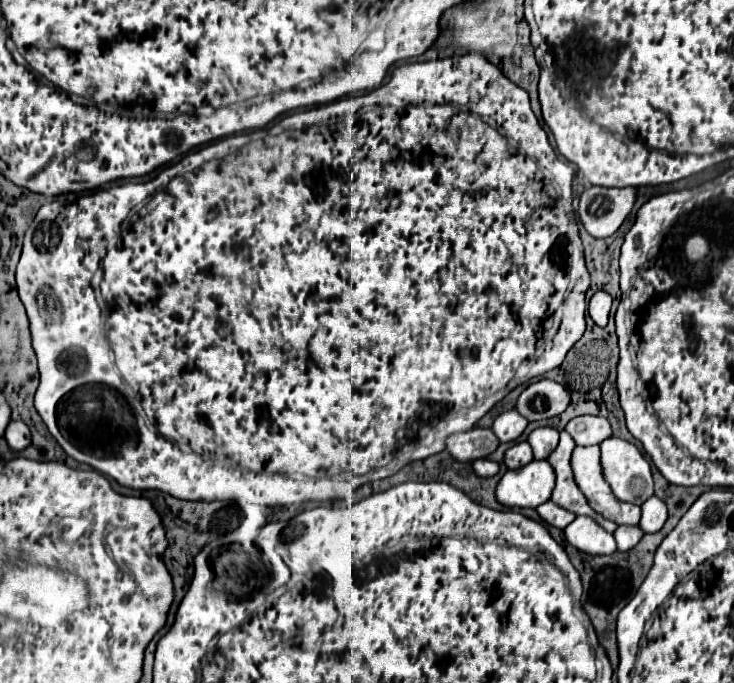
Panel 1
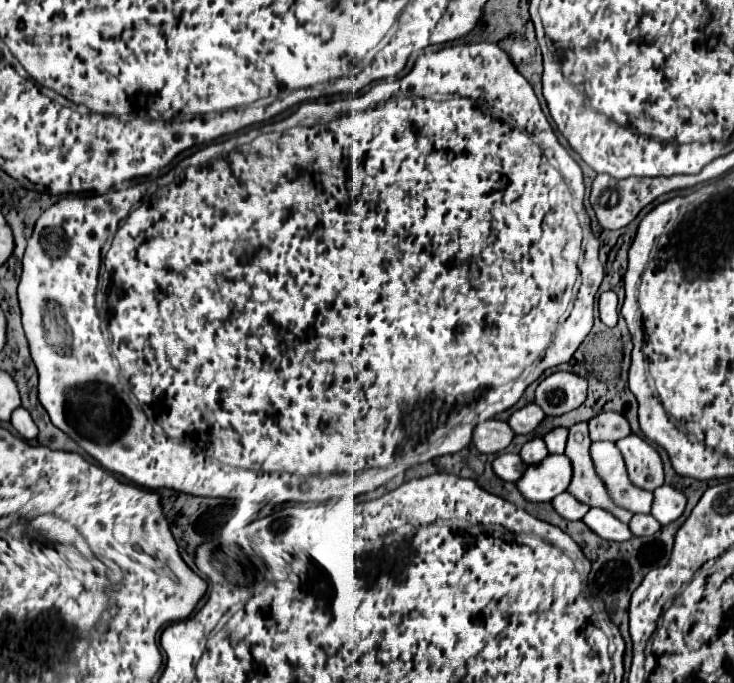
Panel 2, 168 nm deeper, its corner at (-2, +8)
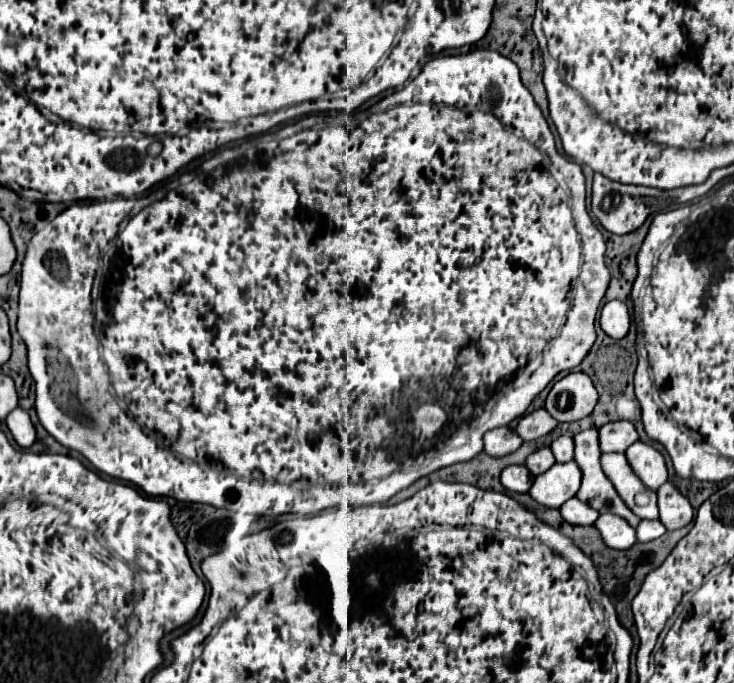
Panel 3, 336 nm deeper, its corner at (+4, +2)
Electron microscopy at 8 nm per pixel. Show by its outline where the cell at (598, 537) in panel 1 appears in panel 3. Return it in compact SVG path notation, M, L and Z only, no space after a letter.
M601 514L593 526L599 530L603 542L609 548L627 550L635 544L635 528L631 528L623 518L615 514Z

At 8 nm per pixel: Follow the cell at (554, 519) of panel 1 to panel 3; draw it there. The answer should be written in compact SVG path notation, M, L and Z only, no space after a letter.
M577 498L567 500L567 502L559 508L559 512L561 512L561 516L563 516L565 522L575 524L575 526L589 526L589 524L593 524L593 522L597 520L597 516L599 516L597 510L593 510L591 506L587 506L585 502L581 502L581 500L577 500Z

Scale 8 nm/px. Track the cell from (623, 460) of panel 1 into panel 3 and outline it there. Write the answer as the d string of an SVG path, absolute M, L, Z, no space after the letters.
M637 440L633 442L633 446L629 446L629 450L625 450L625 456L629 460L629 466L637 474L637 478L649 490L657 490L661 484L667 482L665 458L655 448Z

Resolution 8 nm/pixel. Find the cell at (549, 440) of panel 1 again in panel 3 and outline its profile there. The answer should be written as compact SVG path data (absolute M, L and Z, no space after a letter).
M559 436L551 442L551 452L557 462L569 462L573 460L573 438L569 436Z

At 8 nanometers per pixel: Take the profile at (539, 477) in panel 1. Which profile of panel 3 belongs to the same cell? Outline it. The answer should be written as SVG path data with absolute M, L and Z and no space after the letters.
M575 462L553 464L547 472L535 476L533 486L529 488L529 496L545 508L559 508L577 494L579 482L581 470Z

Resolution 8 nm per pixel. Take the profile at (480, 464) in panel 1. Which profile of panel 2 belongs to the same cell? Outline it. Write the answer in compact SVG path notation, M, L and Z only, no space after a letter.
M501 454L493 462L495 474L507 482L517 482L519 476L523 476L523 468L527 468L527 464L521 460L519 454Z

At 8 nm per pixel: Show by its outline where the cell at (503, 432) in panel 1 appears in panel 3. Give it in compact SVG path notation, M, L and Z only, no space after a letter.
M539 408L531 414L525 414L517 422L517 434L523 440L537 440L545 434L549 434L557 426L557 420L549 418L549 412L545 408Z

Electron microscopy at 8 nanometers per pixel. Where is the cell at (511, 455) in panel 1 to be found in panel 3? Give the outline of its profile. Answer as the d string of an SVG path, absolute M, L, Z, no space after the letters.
M541 448L541 450L533 452L533 454L529 454L527 460L525 460L525 466L529 468L529 472L533 476L549 470L553 464L555 464L555 458L553 458L553 454L551 454L549 448Z

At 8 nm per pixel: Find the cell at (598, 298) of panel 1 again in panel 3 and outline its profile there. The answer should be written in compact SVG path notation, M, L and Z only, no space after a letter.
M619 300L607 302L601 310L599 324L607 336L611 336L615 340L623 338L629 332L629 310L627 310L627 306Z

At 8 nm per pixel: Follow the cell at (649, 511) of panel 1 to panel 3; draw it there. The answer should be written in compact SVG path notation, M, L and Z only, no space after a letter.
M665 482L657 490L657 506L659 506L659 520L667 530L679 530L687 526L693 518L693 508L689 500L679 494L679 490Z

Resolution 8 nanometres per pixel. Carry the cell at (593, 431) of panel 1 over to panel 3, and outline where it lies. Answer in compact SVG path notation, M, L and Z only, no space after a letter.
M609 422L597 430L599 446L603 452L625 452L627 446L639 440L637 430L631 422Z

